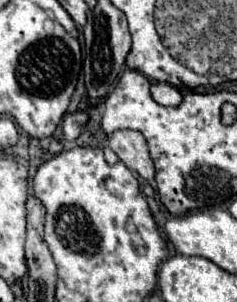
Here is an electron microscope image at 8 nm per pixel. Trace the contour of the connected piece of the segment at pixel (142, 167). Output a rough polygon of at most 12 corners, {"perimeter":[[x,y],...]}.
{"perimeter":[[117,130],[107,140],[119,160],[143,180],[155,166],[137,130]]}

